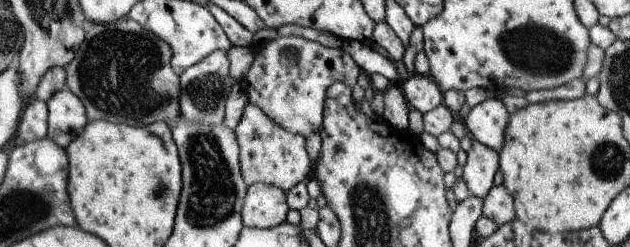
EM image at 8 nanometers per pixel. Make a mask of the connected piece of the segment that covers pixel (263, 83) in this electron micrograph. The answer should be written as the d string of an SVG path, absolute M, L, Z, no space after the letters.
M281 36L268 40L253 49L253 60L240 81L247 102L257 105L274 123L290 133L305 138L309 133L318 132L323 120L323 105L326 88L334 82L342 82L352 88L356 77L362 72L352 58L340 48L327 48L318 42L299 36Z

